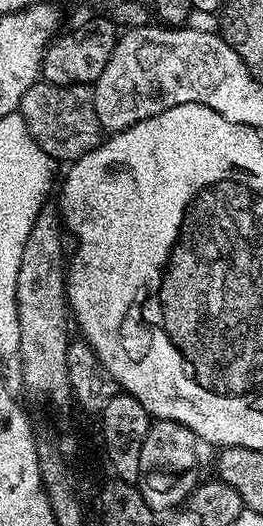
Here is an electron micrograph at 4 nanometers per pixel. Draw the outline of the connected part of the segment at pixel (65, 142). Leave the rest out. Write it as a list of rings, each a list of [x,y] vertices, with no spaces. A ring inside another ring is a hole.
[[[37,79],[22,95],[18,106],[20,118],[30,135],[53,162],[71,163],[95,149],[102,140],[98,111],[94,111],[92,85],[55,85]]]

